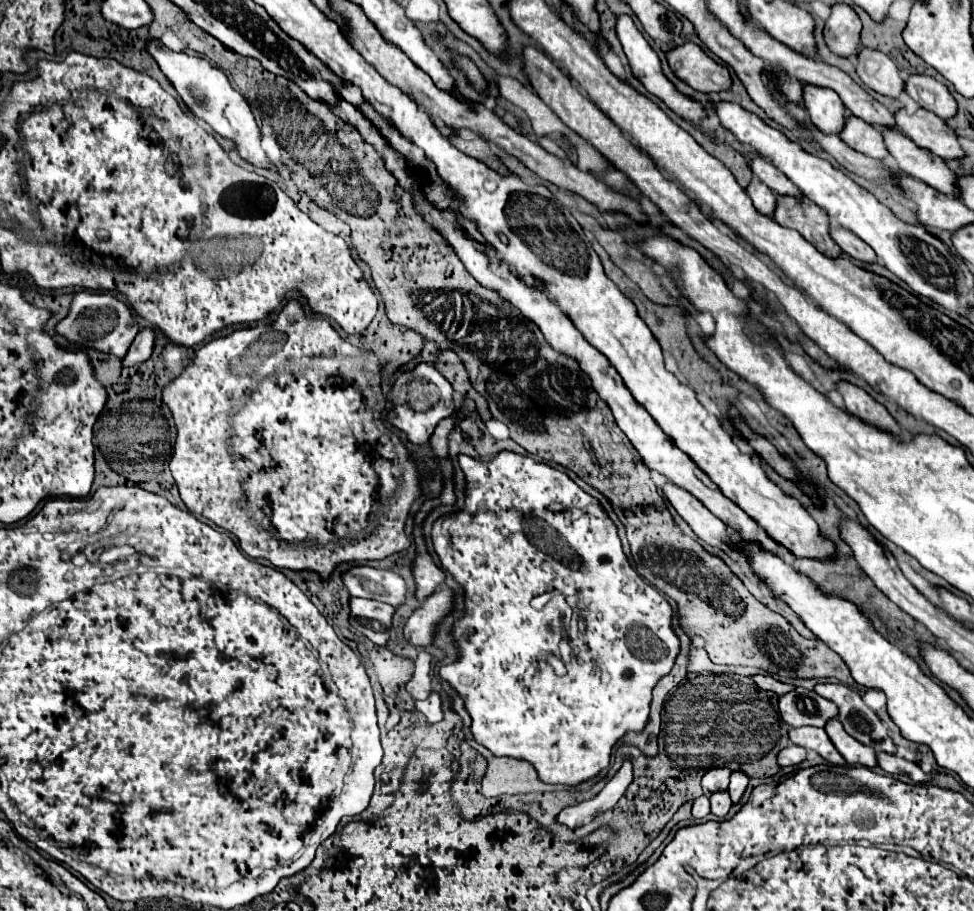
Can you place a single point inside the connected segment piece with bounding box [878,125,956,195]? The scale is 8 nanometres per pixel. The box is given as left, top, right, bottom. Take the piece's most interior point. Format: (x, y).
(920, 163)

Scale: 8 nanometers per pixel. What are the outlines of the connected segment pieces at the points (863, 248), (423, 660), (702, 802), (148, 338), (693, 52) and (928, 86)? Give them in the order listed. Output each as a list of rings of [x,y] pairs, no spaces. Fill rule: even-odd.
[[[830,227],[830,237],[840,245],[840,249],[846,255],[860,261],[876,261],[876,253],[864,241],[860,241],[852,231],[844,227]]]
[[[420,653],[416,659],[416,669],[412,679],[406,683],[406,691],[414,697],[414,699],[426,699],[432,693],[430,687],[430,655],[428,653]]]
[[[706,795],[694,799],[694,805],[692,805],[692,817],[696,819],[704,819],[706,815],[710,815],[710,799]]]
[[[142,329],[134,337],[128,353],[122,357],[122,367],[134,367],[134,365],[140,365],[142,361],[146,361],[152,355],[152,347],[154,347],[154,331]]]
[[[684,43],[668,51],[668,63],[676,77],[702,93],[720,93],[732,87],[730,73],[724,65],[708,57],[696,43]]]
[[[908,75],[904,79],[904,91],[926,111],[936,113],[942,119],[956,115],[956,101],[950,91],[934,77]]]

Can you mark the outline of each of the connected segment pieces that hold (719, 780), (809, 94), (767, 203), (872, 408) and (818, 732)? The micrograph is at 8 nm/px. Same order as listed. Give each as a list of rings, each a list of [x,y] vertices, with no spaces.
[[[712,767],[712,769],[708,769],[704,773],[702,787],[706,787],[708,791],[728,789],[728,777],[730,777],[730,769],[728,767]]]
[[[810,83],[804,85],[804,107],[812,123],[824,133],[840,133],[846,119],[846,107],[838,99],[836,91],[826,87],[816,87]]]
[[[752,179],[746,187],[748,197],[752,199],[754,207],[764,213],[764,215],[772,215],[772,207],[774,207],[774,191],[770,191],[764,183],[760,183],[758,179]]]
[[[838,381],[836,391],[844,397],[844,405],[848,413],[860,415],[862,419],[868,419],[868,423],[876,423],[876,427],[886,427],[896,437],[900,437],[900,427],[892,419],[892,415],[886,411],[886,407],[876,399],[872,399],[862,387],[856,387],[848,381]]]
[[[798,727],[798,729],[790,729],[788,737],[794,745],[806,747],[806,749],[814,749],[816,753],[820,753],[828,763],[832,765],[844,765],[844,757],[836,751],[836,747],[832,745],[830,737],[826,735],[826,731],[822,727]]]

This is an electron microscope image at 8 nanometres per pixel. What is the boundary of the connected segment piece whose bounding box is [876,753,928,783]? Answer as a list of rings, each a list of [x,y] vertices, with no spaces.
[[[878,753],[876,759],[878,759],[878,767],[882,767],[886,773],[892,773],[892,775],[910,775],[914,783],[928,781],[928,775],[916,763],[906,761],[902,757],[898,757],[898,755]]]

